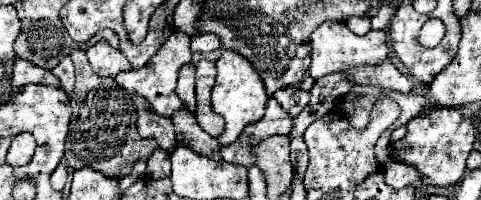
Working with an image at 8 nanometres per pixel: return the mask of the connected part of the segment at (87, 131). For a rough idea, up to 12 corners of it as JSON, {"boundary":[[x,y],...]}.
{"boundary":[[70,58],[66,166],[118,180],[156,144],[128,92]]}

